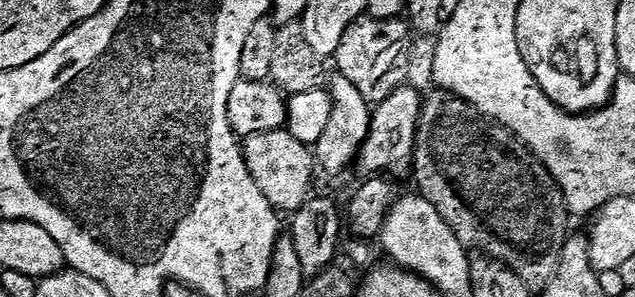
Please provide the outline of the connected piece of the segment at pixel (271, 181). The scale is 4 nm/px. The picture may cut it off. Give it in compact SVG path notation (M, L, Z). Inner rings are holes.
M287 129L278 131L268 131L262 136L262 143L269 147L268 151L268 167L260 167L260 155L256 152L257 140L252 137L245 138L242 143L244 160L250 169L250 173L254 177L254 181L258 185L258 189L262 189L262 193L270 201L270 205L275 207L277 212L295 213L304 203L307 203L312 191L312 163L314 167L314 155L310 150L309 144L298 141Z

